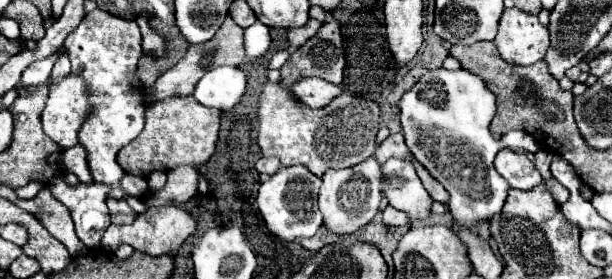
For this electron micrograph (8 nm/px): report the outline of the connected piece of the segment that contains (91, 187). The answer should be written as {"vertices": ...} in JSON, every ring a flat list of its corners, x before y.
{"vertices":[[58,174,58,178,52,178,48,188,54,194,54,198,70,210,70,216,76,224,76,236,88,248,100,246,102,234,112,224,106,206,110,186,102,186,98,182,80,182,76,186,68,186,64,182,64,176]]}

